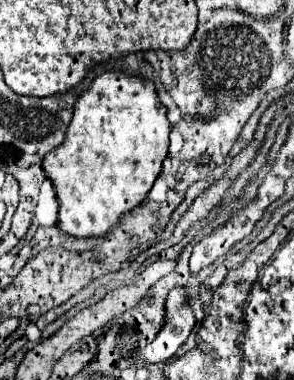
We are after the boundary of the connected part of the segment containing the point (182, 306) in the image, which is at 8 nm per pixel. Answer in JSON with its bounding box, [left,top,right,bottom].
[134,285,196,363]

